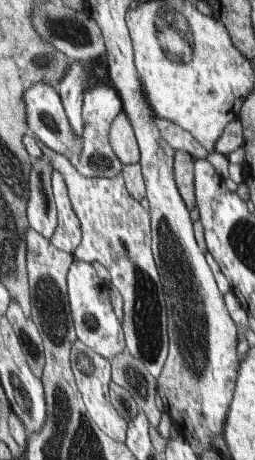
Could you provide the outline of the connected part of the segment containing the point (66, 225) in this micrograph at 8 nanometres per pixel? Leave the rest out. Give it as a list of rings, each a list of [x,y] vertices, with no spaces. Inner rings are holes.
[[[53,170],[50,183],[58,213],[58,224],[56,224],[56,230],[50,240],[54,247],[73,254],[74,250],[81,245],[81,220],[78,219],[72,200],[69,198],[65,176],[58,170]]]

